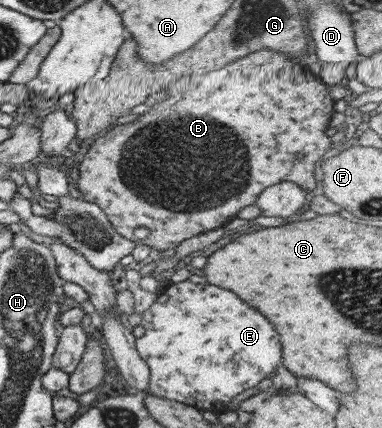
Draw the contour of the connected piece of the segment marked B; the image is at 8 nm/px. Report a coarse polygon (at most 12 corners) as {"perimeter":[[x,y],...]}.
{"perimeter":[[258,51],[94,138],[72,193],[170,250],[333,146],[315,68]]}

